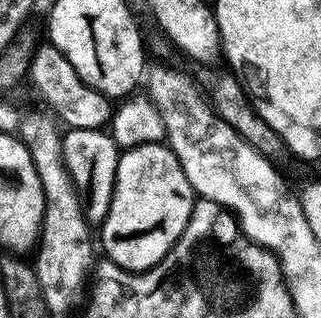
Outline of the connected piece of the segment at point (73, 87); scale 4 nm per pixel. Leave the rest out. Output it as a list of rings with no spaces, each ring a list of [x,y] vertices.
[[[51,44],[37,47],[28,78],[56,112],[55,117],[68,128],[103,129],[113,116],[114,106],[111,99],[82,82],[66,56]]]

